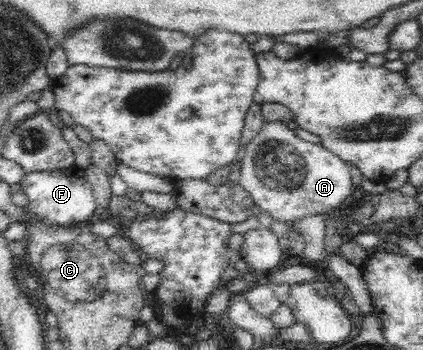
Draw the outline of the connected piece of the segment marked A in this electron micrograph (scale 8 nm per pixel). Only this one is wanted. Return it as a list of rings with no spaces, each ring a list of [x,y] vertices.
[[[270,122],[250,140],[239,165],[239,185],[244,187],[262,212],[289,225],[312,214],[332,215],[353,194],[350,168],[327,148],[304,141],[286,123]]]

